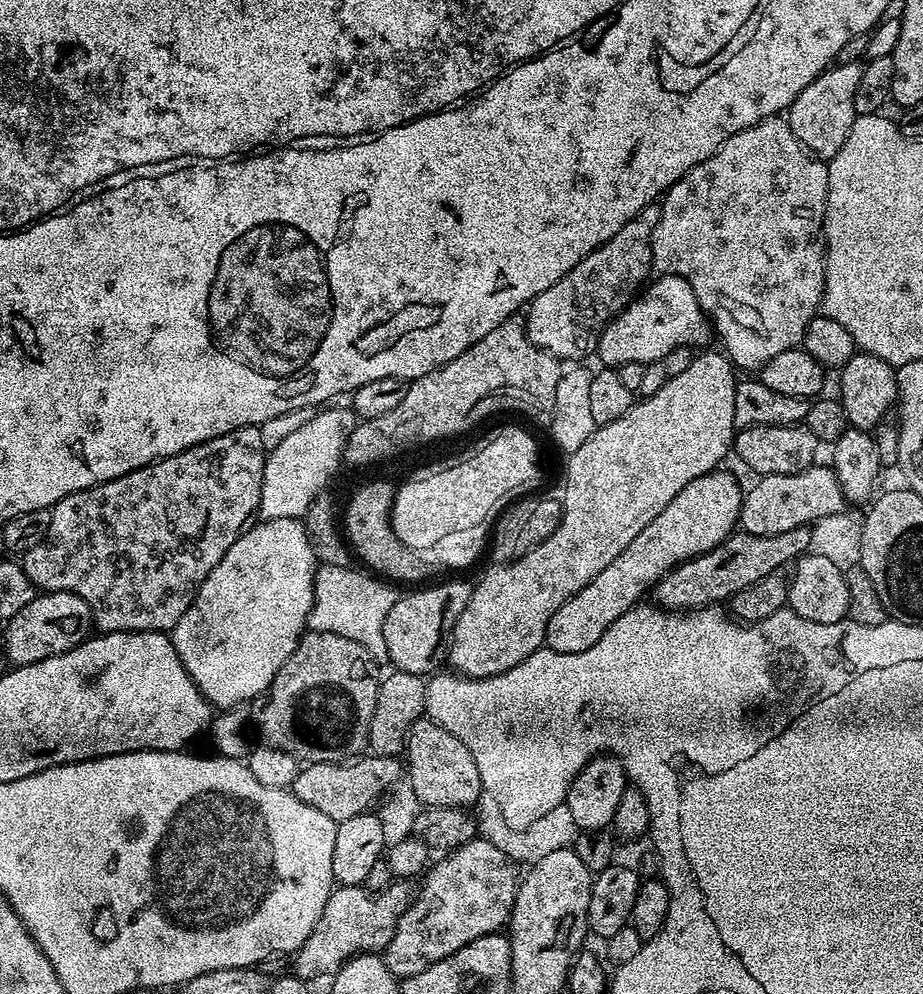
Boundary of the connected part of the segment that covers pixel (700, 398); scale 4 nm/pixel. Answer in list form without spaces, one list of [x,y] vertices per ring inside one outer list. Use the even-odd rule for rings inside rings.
[[[723,351],[704,352],[701,356],[700,353],[693,355],[690,366],[686,370],[682,370],[682,374],[669,376],[666,386],[662,386],[662,390],[658,390],[658,394],[643,397],[639,402],[633,403],[630,411],[622,414],[622,418],[618,418],[618,422],[599,425],[595,434],[586,438],[586,442],[582,442],[582,446],[578,446],[578,450],[571,452],[567,457],[568,473],[564,476],[564,494],[562,494],[563,512],[557,529],[542,543],[532,545],[524,556],[518,557],[512,563],[496,564],[490,567],[492,569],[480,581],[475,581],[470,602],[466,602],[466,610],[462,610],[452,631],[446,657],[447,663],[449,665],[452,663],[457,668],[453,669],[461,677],[481,680],[487,676],[497,676],[518,666],[518,662],[530,658],[530,654],[545,647],[546,626],[550,622],[550,618],[554,618],[554,610],[558,610],[558,606],[562,606],[562,602],[574,598],[574,594],[578,594],[578,590],[582,590],[582,586],[594,582],[594,578],[598,578],[598,574],[602,574],[602,570],[606,570],[606,566],[610,566],[610,562],[614,562],[614,558],[618,558],[618,554],[622,554],[622,550],[626,550],[626,546],[630,546],[630,542],[634,542],[634,538],[638,538],[638,534],[642,530],[646,530],[646,526],[650,526],[650,522],[654,522],[654,518],[658,518],[658,514],[662,514],[662,510],[666,510],[666,506],[670,506],[670,502],[674,502],[674,498],[678,498],[678,494],[687,484],[694,482],[694,478],[698,478],[702,474],[717,471],[723,465],[720,463],[733,451],[734,437],[738,431],[734,422],[734,390],[737,383],[737,369]]]

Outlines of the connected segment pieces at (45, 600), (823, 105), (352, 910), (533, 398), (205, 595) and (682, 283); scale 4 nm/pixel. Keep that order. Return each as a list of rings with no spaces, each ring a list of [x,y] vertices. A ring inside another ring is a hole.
[[[40,592],[4,625],[4,652],[9,665],[33,664],[77,648],[93,631],[90,606],[78,594]]]
[[[833,63],[786,110],[786,119],[790,130],[794,130],[794,138],[802,142],[813,156],[827,162],[838,150],[842,150],[842,142],[846,142],[846,134],[850,134],[850,126],[856,121],[854,110],[854,90],[858,90],[858,78],[862,78],[862,67],[859,63],[842,66]]]
[[[394,882],[381,892],[369,892],[367,887],[355,884],[341,884],[333,887],[330,898],[322,910],[322,918],[314,926],[310,938],[295,953],[295,975],[331,977],[350,958],[361,954],[379,953],[394,936],[394,930],[404,911],[414,899],[413,885],[408,882]]]
[[[517,314],[506,318],[506,322],[494,326],[494,330],[486,334],[486,338],[474,342],[470,350],[446,362],[446,366],[430,370],[430,374],[411,381],[402,397],[402,403],[395,410],[381,414],[378,418],[360,420],[344,447],[343,463],[380,464],[391,456],[400,456],[403,452],[418,447],[419,444],[432,444],[435,440],[448,440],[451,436],[460,436],[495,412],[521,412],[524,416],[547,421],[554,410],[554,394],[558,394],[561,375],[561,361],[530,342],[525,317]]]
[[[274,518],[260,520],[245,530],[226,550],[222,562],[201,582],[195,602],[178,618],[170,635],[186,674],[190,674],[194,686],[198,686],[213,709],[232,710],[240,706],[236,704],[247,705],[268,689],[306,631],[315,598],[317,569],[318,561],[303,519]]]
[[[661,275],[656,279],[658,279],[656,282],[651,281],[649,283],[649,286],[651,286],[648,290],[646,288],[642,293],[639,293],[624,311],[605,325],[596,351],[597,357],[600,356],[602,360],[600,362],[603,365],[619,366],[626,362],[638,362],[642,365],[659,363],[671,350],[680,345],[689,345],[692,342],[692,337],[696,341],[702,342],[707,338],[708,332],[710,336],[709,321],[701,309],[697,296],[690,289],[690,284],[676,275]]]

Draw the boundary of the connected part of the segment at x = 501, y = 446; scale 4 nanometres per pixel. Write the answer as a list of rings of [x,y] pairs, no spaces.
[[[504,428],[489,444],[482,445],[469,460],[453,468],[444,468],[441,472],[432,472],[429,476],[420,476],[417,480],[408,480],[404,485],[401,483],[392,503],[392,529],[411,552],[418,552],[425,558],[431,557],[437,565],[440,563],[448,568],[464,568],[479,558],[483,548],[485,551],[486,541],[501,509],[517,494],[531,493],[531,488],[539,480],[540,448],[535,438],[524,428]]]

